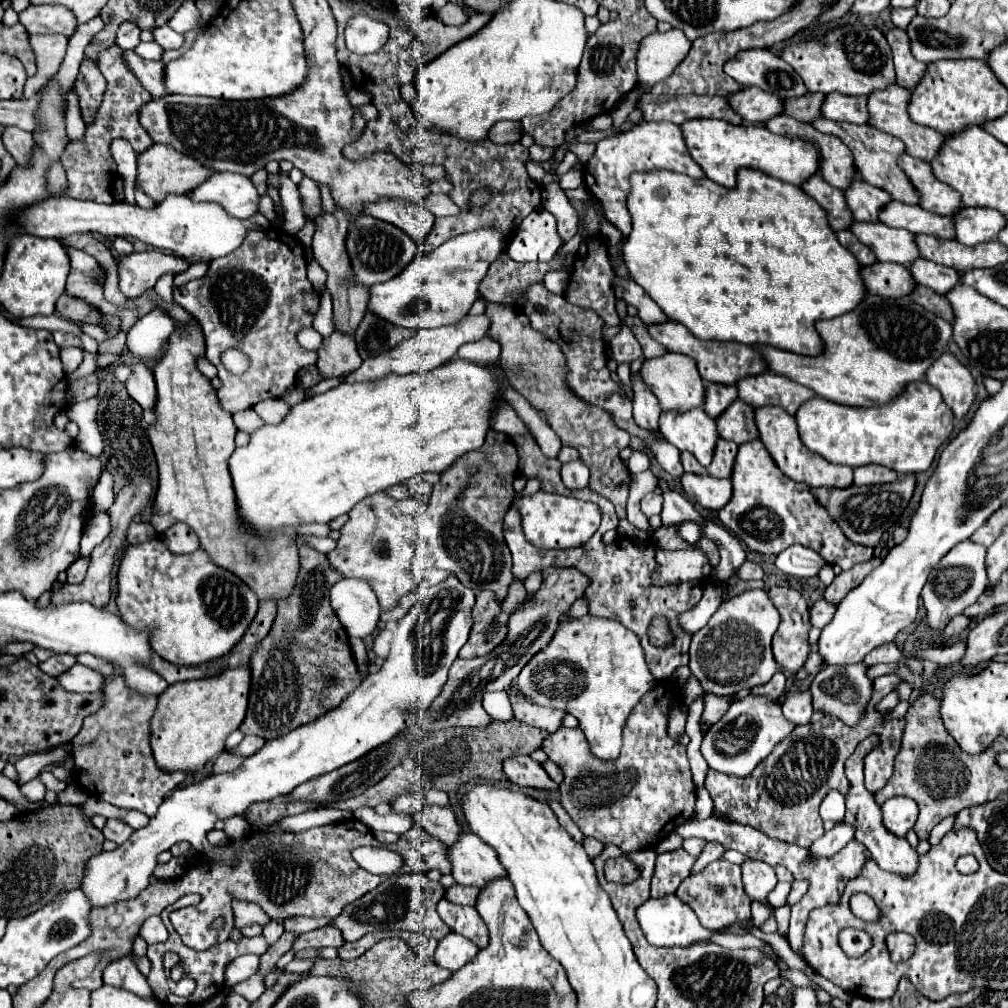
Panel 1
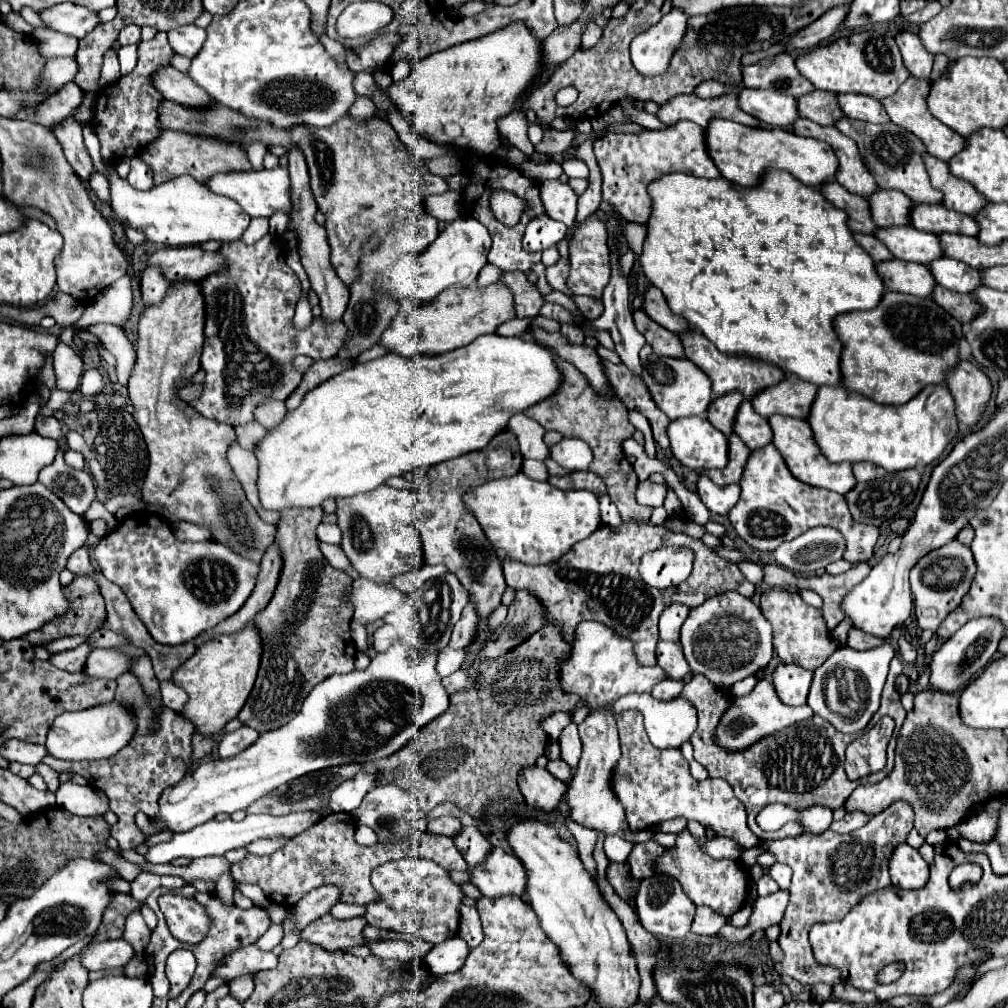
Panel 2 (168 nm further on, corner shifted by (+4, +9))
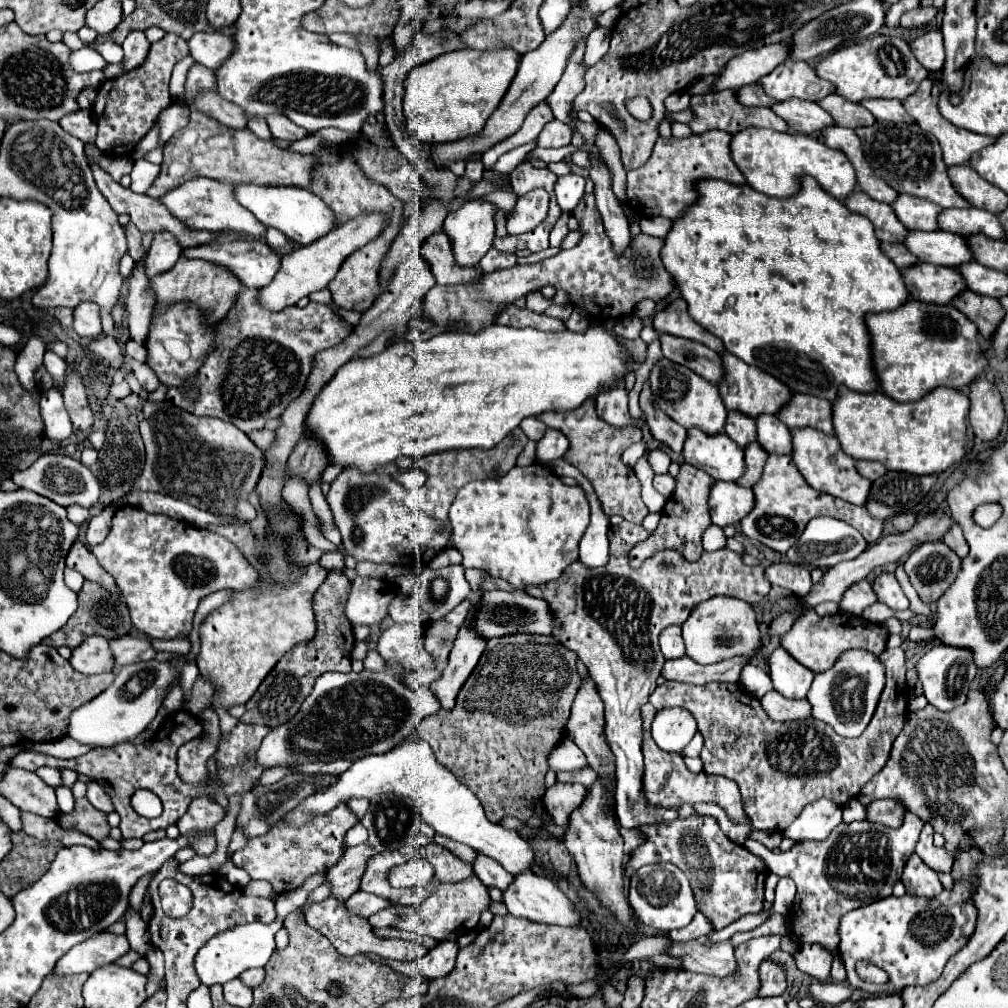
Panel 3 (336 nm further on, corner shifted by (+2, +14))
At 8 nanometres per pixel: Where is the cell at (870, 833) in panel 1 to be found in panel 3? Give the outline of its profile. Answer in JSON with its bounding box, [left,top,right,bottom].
[902,854,942,898]

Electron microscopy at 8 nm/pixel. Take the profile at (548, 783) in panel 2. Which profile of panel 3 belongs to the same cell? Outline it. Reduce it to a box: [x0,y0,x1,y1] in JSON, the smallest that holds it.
[542,782,586,826]

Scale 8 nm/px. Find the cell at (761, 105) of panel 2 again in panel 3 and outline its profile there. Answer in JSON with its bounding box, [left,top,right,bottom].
[770,98,832,134]

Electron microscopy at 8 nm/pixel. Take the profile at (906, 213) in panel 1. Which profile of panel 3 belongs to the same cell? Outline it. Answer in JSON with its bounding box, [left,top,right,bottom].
[938,208,1004,238]

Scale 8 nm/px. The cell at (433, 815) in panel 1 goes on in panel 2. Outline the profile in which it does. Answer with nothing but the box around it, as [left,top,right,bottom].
[454,827,490,869]

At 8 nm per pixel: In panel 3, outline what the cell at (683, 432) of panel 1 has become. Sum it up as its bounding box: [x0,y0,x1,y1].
[682,428,744,482]

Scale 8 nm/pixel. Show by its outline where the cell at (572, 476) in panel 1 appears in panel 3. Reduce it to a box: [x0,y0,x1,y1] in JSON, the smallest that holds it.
[536,428,570,462]

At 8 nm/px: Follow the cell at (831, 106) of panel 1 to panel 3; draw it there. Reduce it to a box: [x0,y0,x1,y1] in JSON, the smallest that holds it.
[862,98,914,122]

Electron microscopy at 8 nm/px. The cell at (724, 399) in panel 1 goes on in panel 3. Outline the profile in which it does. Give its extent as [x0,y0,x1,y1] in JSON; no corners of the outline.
[724,410,756,448]

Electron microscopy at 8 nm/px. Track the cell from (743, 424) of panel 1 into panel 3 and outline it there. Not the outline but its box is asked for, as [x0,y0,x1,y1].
[756,414,792,454]

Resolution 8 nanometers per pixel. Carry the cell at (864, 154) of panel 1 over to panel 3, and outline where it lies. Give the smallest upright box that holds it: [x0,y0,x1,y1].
[854,122,970,208]

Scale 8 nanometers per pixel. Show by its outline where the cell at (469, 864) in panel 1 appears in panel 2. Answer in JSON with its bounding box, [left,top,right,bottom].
[470,847,528,899]

